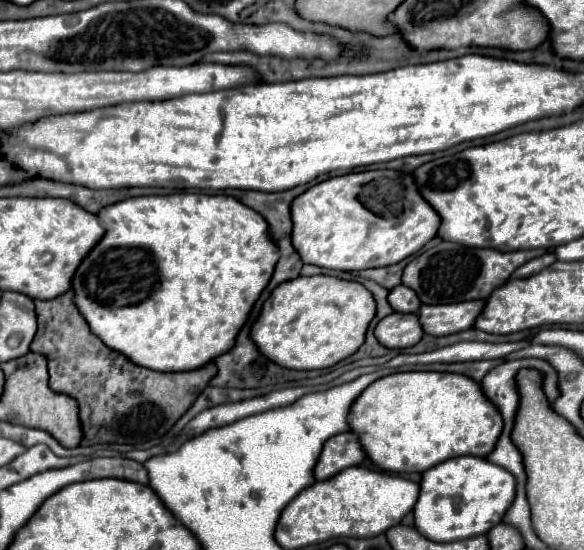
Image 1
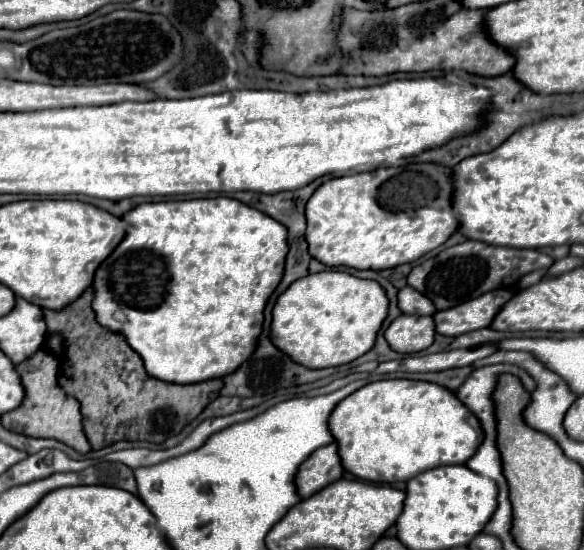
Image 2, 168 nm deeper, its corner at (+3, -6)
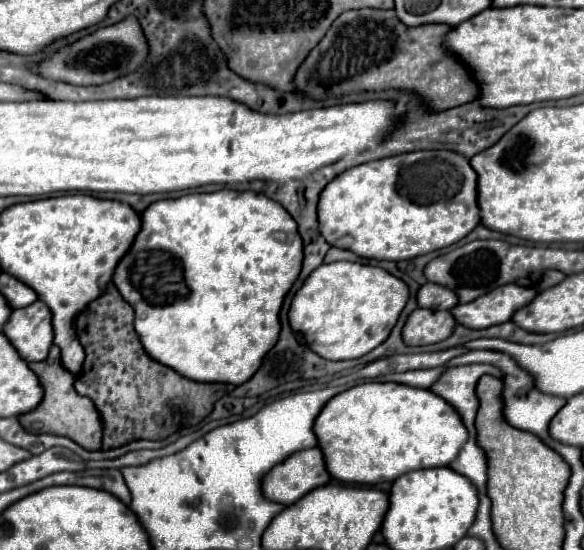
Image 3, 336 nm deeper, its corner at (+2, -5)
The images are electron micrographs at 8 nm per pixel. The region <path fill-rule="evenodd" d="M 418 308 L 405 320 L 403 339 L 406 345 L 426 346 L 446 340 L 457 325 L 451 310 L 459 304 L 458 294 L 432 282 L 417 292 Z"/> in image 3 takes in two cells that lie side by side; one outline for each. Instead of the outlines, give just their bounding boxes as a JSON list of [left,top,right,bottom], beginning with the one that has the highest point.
[[417,281,459,311],[403,308,457,346]]

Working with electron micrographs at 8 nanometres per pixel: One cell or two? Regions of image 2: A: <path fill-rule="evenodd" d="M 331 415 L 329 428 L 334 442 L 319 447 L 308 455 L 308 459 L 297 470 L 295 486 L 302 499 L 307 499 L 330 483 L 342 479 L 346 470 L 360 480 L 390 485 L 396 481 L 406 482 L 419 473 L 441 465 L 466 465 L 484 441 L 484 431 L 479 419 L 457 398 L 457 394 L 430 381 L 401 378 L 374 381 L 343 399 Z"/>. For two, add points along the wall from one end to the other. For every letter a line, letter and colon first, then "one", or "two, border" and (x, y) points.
A: two, border (334, 442), (337, 444), (342, 465), (346, 469)

